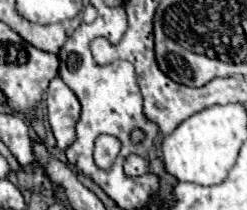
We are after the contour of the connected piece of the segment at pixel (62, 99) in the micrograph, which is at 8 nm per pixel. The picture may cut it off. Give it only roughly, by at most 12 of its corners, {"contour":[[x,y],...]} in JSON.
{"contour":[[57,76],[47,90],[48,122],[59,148],[77,134],[81,104]]}

